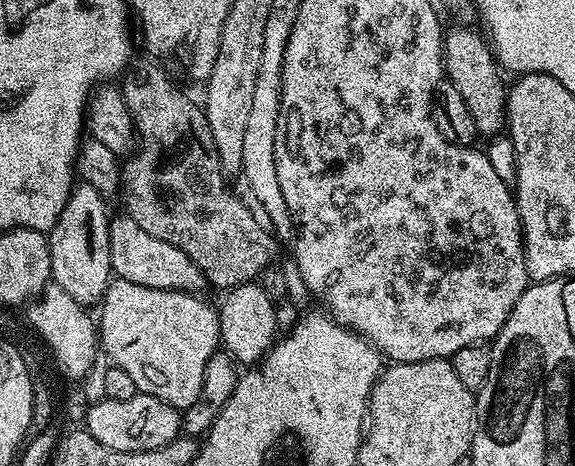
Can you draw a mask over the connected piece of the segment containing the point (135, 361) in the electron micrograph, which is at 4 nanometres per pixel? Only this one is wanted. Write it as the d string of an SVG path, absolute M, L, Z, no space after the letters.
M113 279L99 302L99 345L104 356L127 371L139 393L163 399L178 411L199 399L203 371L221 345L218 310L201 297L196 292L157 290Z

